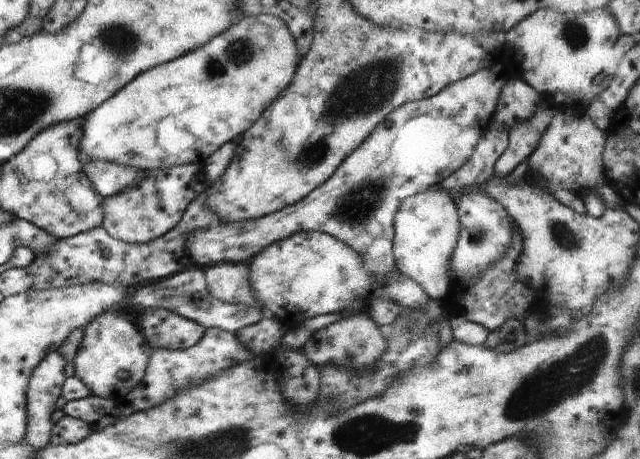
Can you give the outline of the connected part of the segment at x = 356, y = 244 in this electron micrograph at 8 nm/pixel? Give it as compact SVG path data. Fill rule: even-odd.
M495 62L465 79L450 83L432 98L404 103L375 126L369 137L343 160L323 185L315 188L301 201L259 219L244 222L221 221L210 228L190 232L186 248L191 261L195 261L196 267L203 269L216 263L246 263L272 243L280 242L300 231L320 231L352 247L361 255L370 274L388 279L388 275L397 270L392 247L394 217L399 211L400 203L413 194L427 191L435 183L440 184L469 161L480 137L493 119L502 87L509 79L511 78L505 73L502 63L499 65L499 62ZM441 121L449 123L449 127L441 127Z

